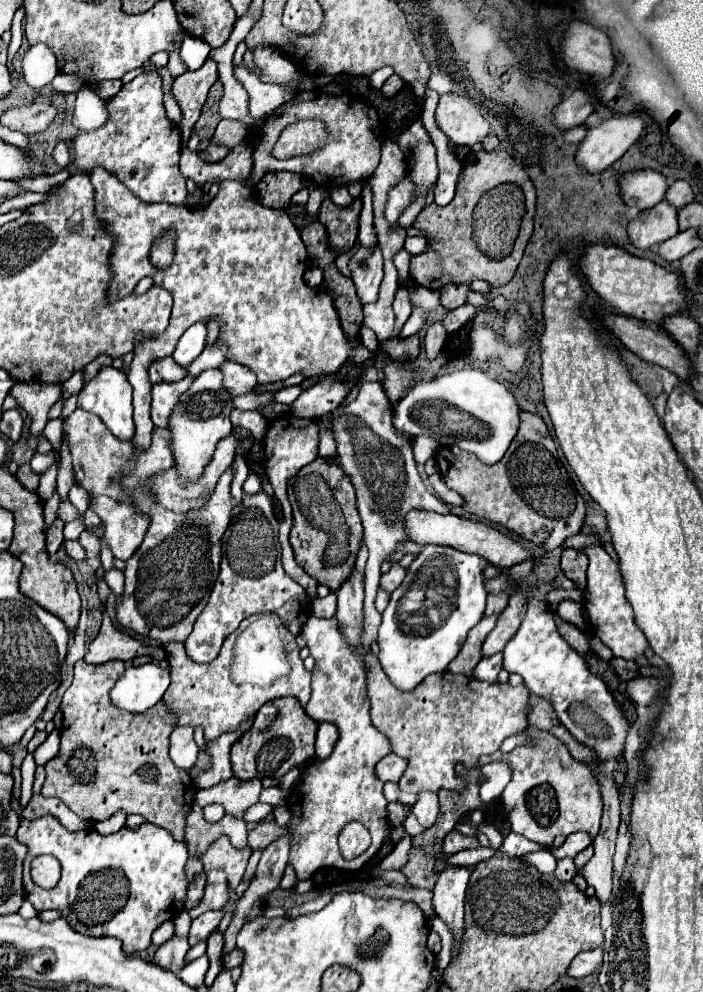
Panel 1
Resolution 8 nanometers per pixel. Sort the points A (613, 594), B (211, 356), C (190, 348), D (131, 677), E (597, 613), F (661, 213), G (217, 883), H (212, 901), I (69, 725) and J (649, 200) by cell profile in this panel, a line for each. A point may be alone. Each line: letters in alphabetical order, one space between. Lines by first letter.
A E
B
C
D
F
G H
I
J

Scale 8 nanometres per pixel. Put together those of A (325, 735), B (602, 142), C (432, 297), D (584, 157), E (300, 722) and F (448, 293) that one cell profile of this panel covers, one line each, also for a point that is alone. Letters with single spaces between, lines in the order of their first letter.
A
B D
C
E
F

